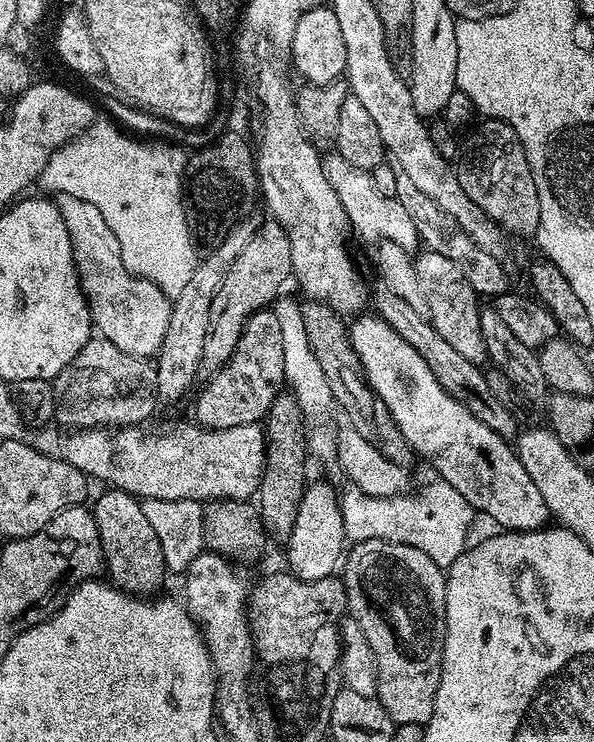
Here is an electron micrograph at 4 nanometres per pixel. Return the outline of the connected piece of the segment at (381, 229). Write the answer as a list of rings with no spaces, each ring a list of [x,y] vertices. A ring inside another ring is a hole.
[[[337,152],[325,153],[321,159],[323,173],[327,181],[338,195],[338,200],[346,210],[349,227],[366,242],[370,244],[380,243],[381,240],[394,242],[402,249],[415,251],[419,247],[419,236],[410,214],[403,209],[402,204],[396,198],[386,198],[378,193],[376,183],[369,173],[358,170],[352,166]]]

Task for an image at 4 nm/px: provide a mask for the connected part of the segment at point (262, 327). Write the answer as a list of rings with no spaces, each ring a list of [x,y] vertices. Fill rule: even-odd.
[[[272,310],[256,312],[248,318],[242,330],[242,338],[232,357],[220,369],[211,373],[207,379],[208,385],[201,390],[200,397],[196,400],[196,416],[194,416],[195,423],[201,428],[230,430],[230,426],[255,424],[267,417],[274,398],[279,396],[285,387],[281,327],[278,326],[278,318]]]

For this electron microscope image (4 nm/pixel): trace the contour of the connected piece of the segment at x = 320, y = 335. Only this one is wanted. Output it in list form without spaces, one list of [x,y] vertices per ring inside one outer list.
[[[313,300],[305,301],[301,307],[304,328],[311,350],[328,380],[335,405],[343,415],[346,414],[349,429],[361,434],[362,438],[365,438],[366,442],[370,442],[388,461],[403,468],[411,467],[411,463],[416,460],[416,455],[402,437],[401,431],[398,430],[385,403],[375,396],[375,392],[364,379],[361,359],[352,348],[350,330],[343,317],[333,311],[328,304]]]

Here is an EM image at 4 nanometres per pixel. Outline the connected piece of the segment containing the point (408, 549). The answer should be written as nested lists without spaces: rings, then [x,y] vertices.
[[[372,540],[353,543],[347,549],[342,564],[342,579],[346,586],[348,599],[347,611],[351,619],[370,618],[372,622],[362,626],[362,634],[374,634],[370,650],[374,650],[376,666],[382,666],[390,672],[390,678],[396,678],[396,684],[388,684],[394,700],[392,706],[385,706],[393,724],[427,724],[434,710],[434,698],[440,685],[440,671],[444,661],[444,636],[446,626],[446,572],[439,568],[429,555],[412,546],[398,542]]]

